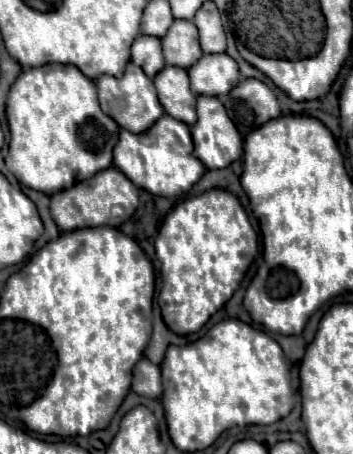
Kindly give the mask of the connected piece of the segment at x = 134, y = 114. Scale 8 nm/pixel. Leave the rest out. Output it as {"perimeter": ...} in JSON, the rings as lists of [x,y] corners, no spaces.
{"perimeter":[[[133,62],[127,64],[123,78],[115,78],[115,76],[97,78],[97,88],[99,88],[99,102],[103,112],[109,114],[125,130],[133,130],[135,134],[141,134],[141,130],[147,130],[149,126],[153,126],[153,122],[157,122],[157,118],[163,116],[163,106],[157,98],[153,80],[145,76],[145,72]]]}

